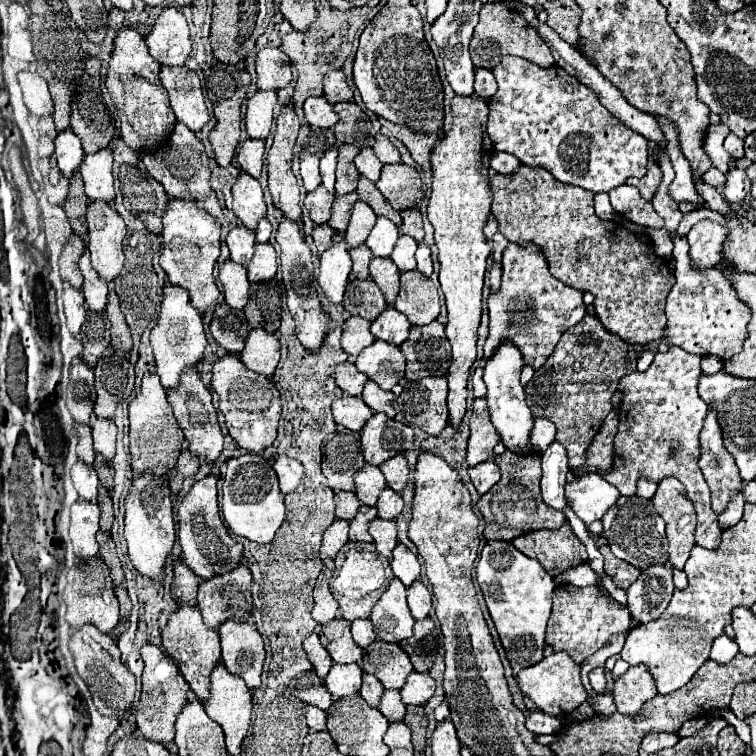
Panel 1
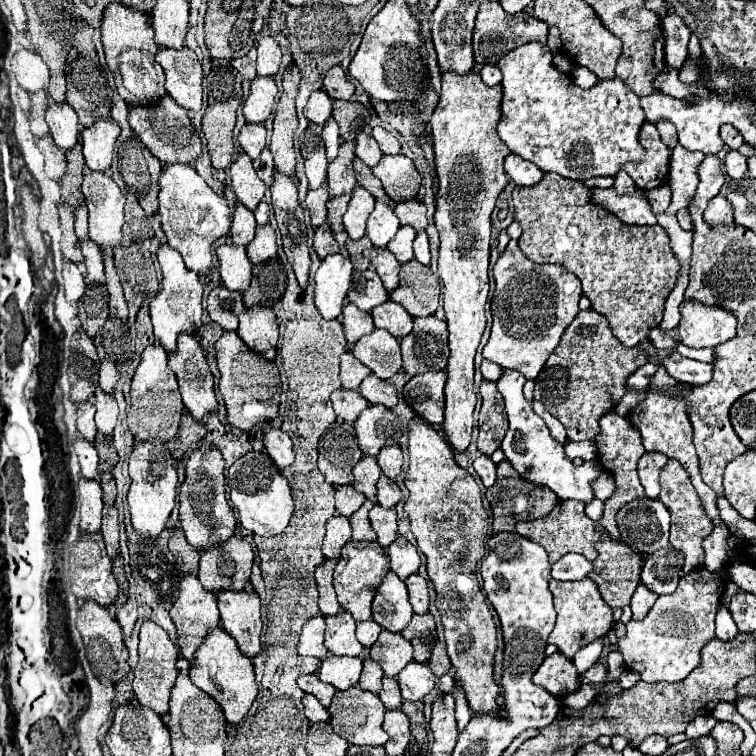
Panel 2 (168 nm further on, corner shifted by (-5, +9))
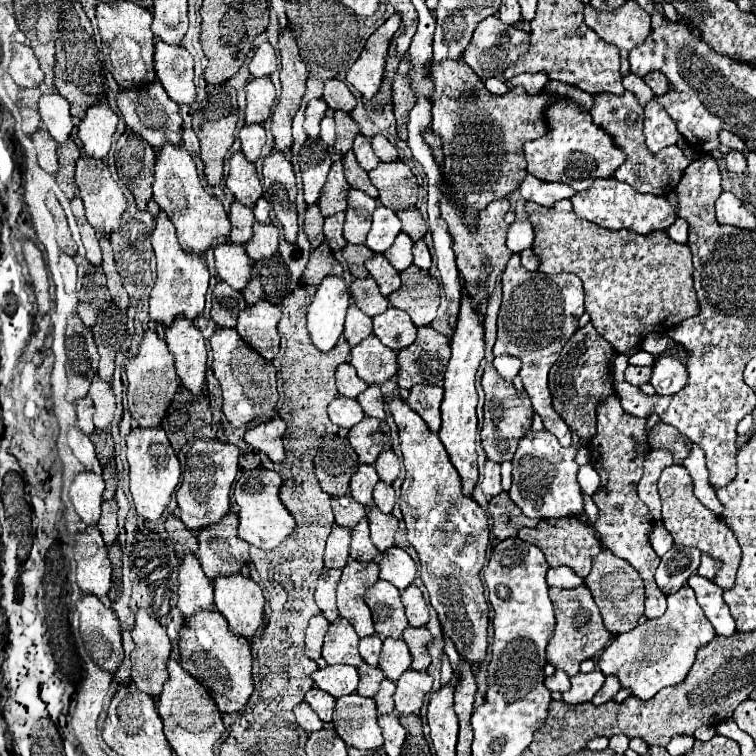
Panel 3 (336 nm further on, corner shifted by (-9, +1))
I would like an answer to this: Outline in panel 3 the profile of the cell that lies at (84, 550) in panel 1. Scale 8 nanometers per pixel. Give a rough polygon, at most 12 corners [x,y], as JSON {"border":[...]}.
{"border":[[82,472],[70,500],[86,526],[100,520],[104,480]]}

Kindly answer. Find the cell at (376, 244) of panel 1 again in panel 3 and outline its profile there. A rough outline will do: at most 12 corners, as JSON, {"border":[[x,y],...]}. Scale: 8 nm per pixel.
{"border":[[386,206],[372,216],[366,246],[382,254],[394,244],[400,218]]}

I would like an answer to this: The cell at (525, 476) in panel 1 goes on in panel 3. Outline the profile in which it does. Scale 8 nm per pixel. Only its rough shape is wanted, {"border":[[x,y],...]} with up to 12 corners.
{"border":[[500,492],[488,502],[492,530],[498,540],[536,526]]}

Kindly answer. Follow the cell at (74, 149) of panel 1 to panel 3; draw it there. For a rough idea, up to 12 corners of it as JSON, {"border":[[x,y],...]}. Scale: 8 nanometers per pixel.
{"border":[[44,94],[38,110],[58,144],[70,140],[74,120],[68,100]]}

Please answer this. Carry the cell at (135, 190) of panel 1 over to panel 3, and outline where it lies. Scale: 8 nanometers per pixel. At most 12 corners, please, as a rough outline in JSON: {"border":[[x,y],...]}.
{"border":[[126,130],[116,142],[120,180],[140,210],[152,200],[154,148]]}

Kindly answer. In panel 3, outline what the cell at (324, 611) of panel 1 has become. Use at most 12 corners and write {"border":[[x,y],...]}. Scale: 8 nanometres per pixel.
{"border":[[342,570],[318,578],[316,604],[328,622],[338,620],[336,586]]}

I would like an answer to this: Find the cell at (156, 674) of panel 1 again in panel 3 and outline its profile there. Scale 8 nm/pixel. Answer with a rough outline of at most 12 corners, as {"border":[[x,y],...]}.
{"border":[[144,610],[132,630],[132,680],[158,698],[168,680],[172,642]]}

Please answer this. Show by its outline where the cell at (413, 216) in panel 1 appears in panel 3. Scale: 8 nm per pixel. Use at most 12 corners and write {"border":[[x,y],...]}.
{"border":[[418,208],[398,212],[402,230],[416,242],[428,226]]}

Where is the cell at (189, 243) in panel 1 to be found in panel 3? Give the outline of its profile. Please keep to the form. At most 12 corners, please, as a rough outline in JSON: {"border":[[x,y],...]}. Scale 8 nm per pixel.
{"border":[[184,148],[156,152],[154,202],[182,250],[202,256],[230,234],[224,206]]}

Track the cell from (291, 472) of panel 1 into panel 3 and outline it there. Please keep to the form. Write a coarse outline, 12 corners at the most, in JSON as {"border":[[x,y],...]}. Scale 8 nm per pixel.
{"border":[[282,418],[250,428],[244,440],[272,462],[284,462]]}

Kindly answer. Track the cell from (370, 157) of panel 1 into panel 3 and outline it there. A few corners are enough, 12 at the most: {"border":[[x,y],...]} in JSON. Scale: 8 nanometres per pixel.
{"border":[[362,134],[354,140],[354,154],[366,172],[380,164],[370,140]]}

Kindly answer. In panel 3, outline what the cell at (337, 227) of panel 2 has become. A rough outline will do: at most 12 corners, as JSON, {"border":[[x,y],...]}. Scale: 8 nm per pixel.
{"border":[[344,212],[328,216],[324,236],[330,248],[342,250],[346,240],[342,236]]}

